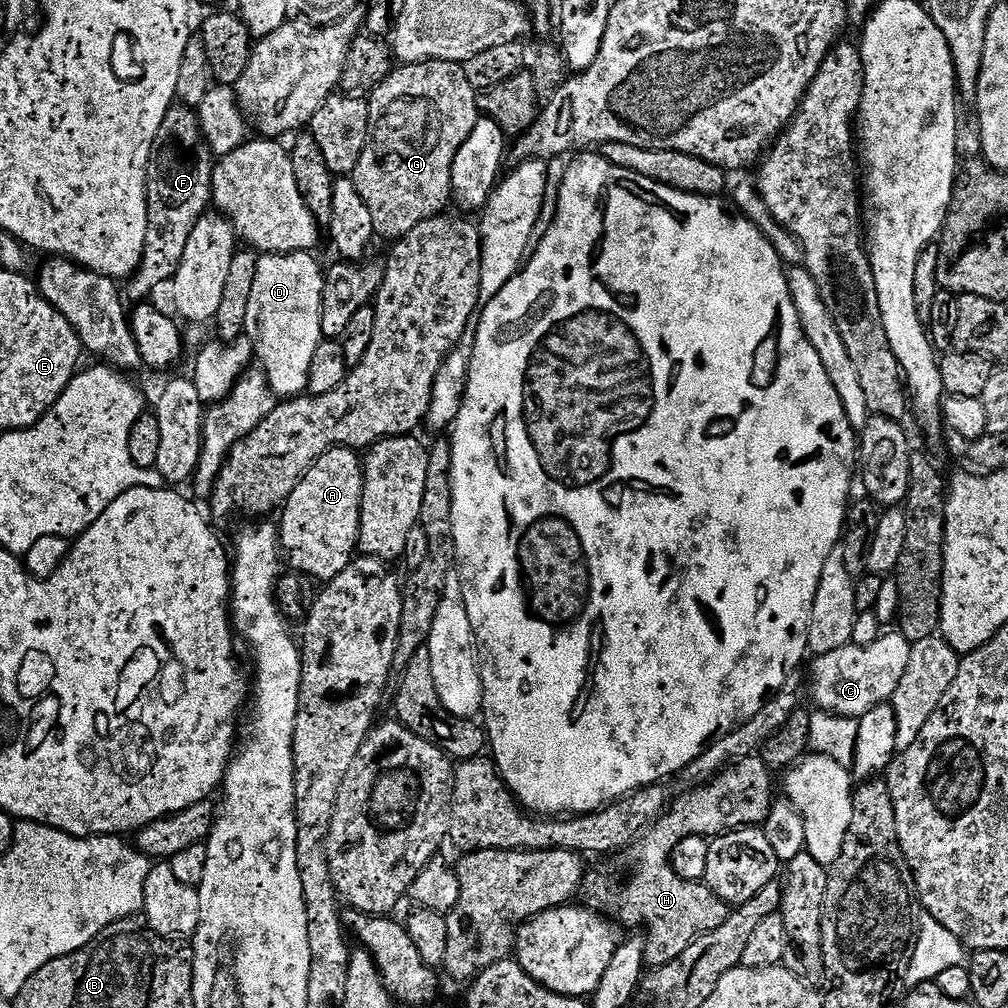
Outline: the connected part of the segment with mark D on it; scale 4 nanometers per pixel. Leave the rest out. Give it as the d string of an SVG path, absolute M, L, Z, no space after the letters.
M311 251L261 255L256 262L250 302L246 306L244 323L246 340L252 343L252 348L260 359L259 367L263 369L271 391L280 398L295 398L307 389L304 387L308 384L308 371L312 368L312 359L317 359L322 347L320 307L323 300L325 273L322 268L320 272L320 266L312 256Z

